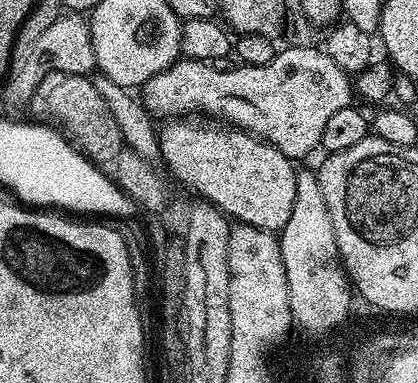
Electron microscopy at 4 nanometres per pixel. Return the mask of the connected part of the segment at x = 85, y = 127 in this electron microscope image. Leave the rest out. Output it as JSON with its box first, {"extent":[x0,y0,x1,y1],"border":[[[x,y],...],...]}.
{"extent":[27,73,125,163],"border":[[[83,73],[46,75],[46,79],[38,83],[38,91],[34,91],[27,112],[32,113],[33,122],[62,134],[93,163],[112,159],[120,149],[125,148],[124,136],[122,131],[118,131],[118,123],[114,123],[114,115],[110,115],[110,107],[106,107],[106,99],[98,95],[98,87],[94,87],[92,77]]]}

